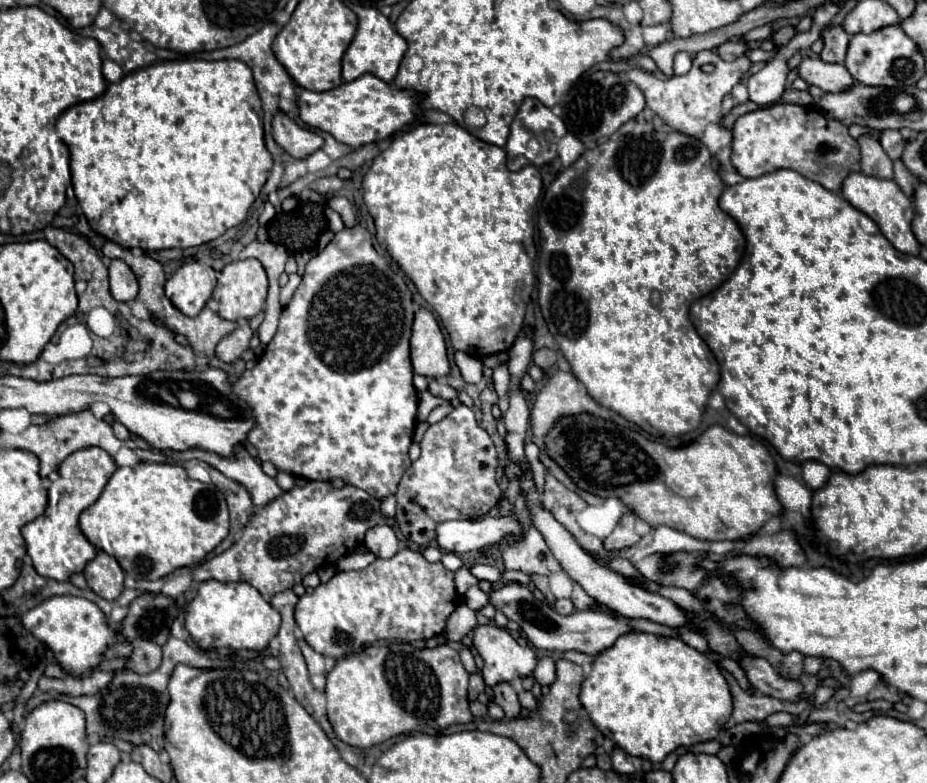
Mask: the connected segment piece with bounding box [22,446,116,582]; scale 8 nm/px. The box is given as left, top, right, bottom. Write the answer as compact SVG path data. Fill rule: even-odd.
M98 446L76 450L60 464L58 478L48 488L46 512L22 528L28 554L40 576L66 582L74 572L82 572L84 566L96 556L96 548L88 542L88 538L82 534L78 526L78 516L82 510L86 510L90 504L98 500L114 470L114 458Z

